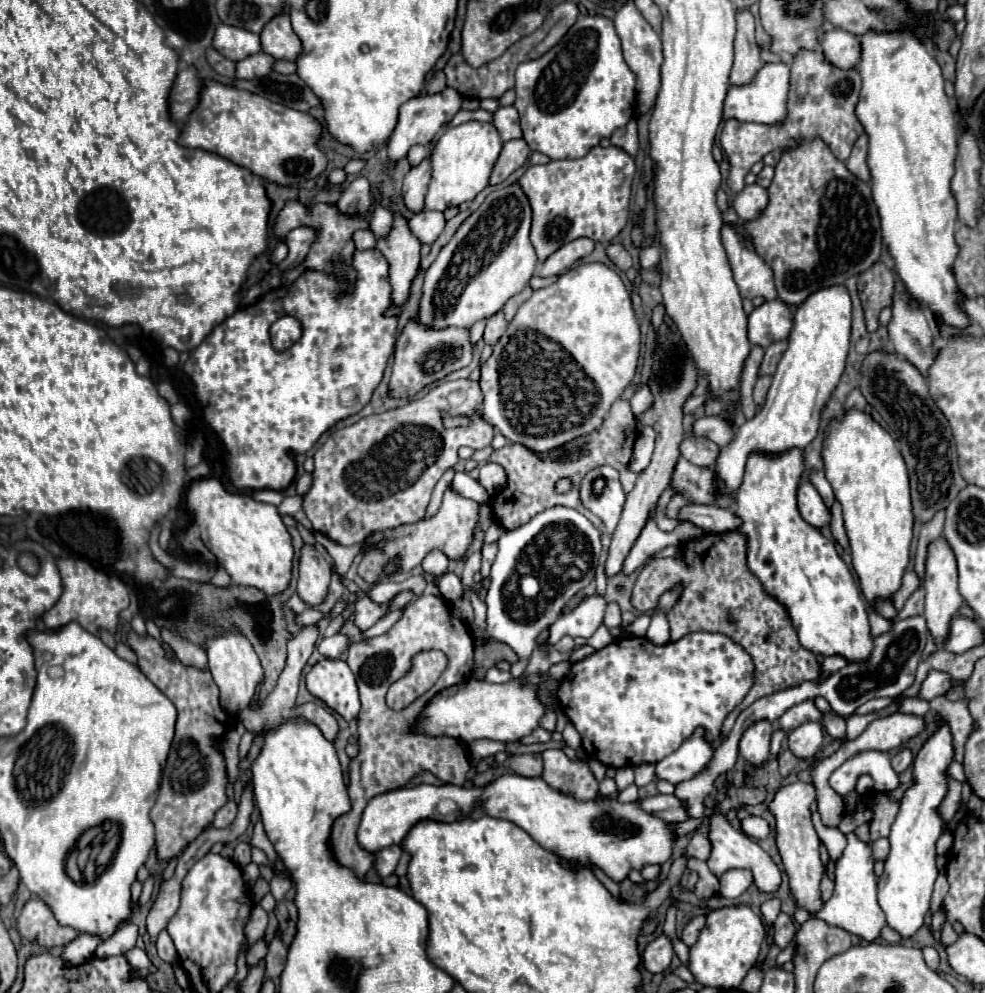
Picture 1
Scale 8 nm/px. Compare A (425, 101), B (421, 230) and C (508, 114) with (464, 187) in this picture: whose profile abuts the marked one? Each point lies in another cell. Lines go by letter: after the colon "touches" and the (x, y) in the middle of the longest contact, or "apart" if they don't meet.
A: touches (438, 135)
B: touches (434, 209)
C: touches (497, 131)

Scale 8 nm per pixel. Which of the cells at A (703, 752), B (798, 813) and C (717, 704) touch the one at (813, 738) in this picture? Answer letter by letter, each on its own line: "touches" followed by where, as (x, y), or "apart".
A: apart
B: apart
C: apart

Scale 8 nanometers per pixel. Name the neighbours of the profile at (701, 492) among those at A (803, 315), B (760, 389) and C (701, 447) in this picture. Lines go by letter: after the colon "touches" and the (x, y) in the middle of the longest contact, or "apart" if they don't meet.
A: touches (718, 485)
B: apart
C: touches (694, 464)

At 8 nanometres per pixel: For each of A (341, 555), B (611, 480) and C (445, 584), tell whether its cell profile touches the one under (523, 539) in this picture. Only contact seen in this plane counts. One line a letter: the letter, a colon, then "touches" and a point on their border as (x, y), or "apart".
A: apart
B: touches (599, 554)
C: apart

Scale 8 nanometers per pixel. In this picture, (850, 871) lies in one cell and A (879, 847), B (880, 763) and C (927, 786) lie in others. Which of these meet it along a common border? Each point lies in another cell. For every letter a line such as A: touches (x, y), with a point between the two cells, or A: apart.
A: touches (871, 852)
B: apart
C: touches (878, 903)

